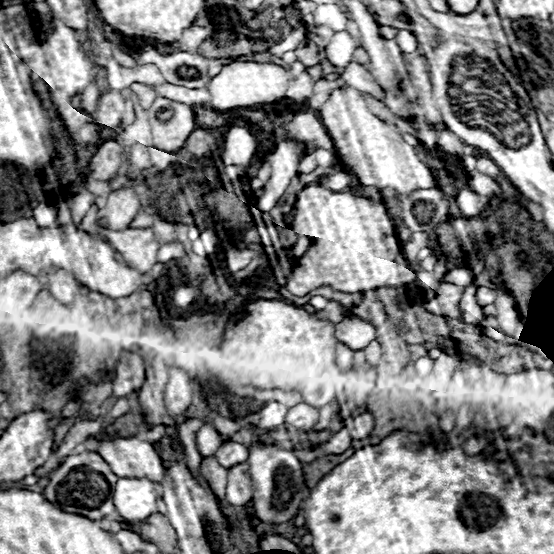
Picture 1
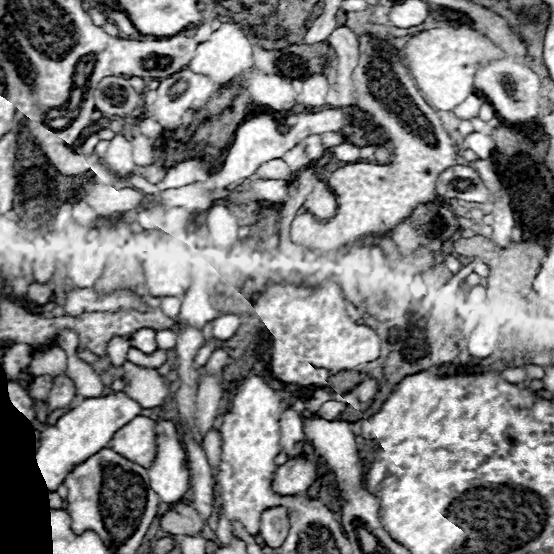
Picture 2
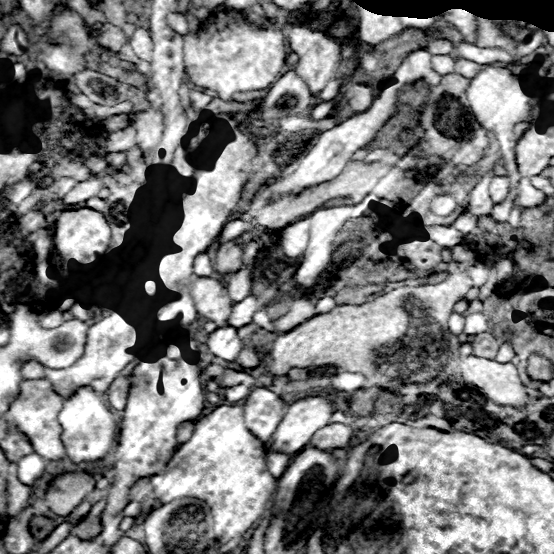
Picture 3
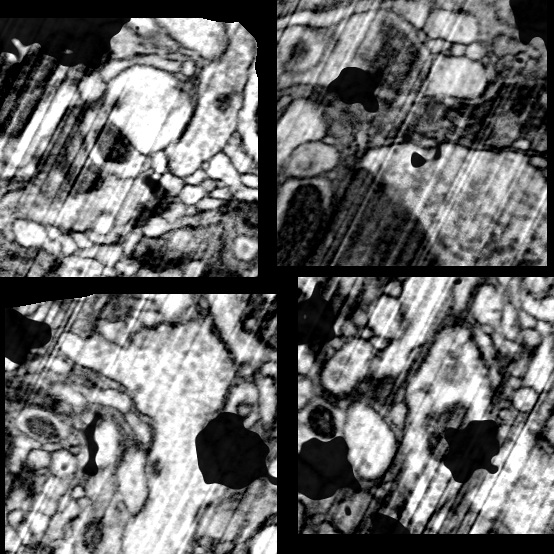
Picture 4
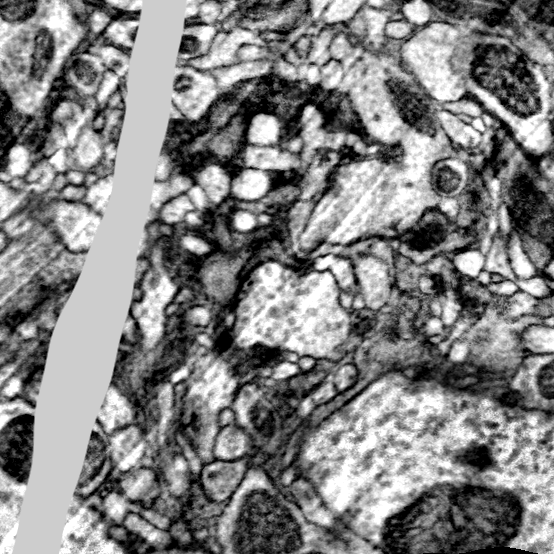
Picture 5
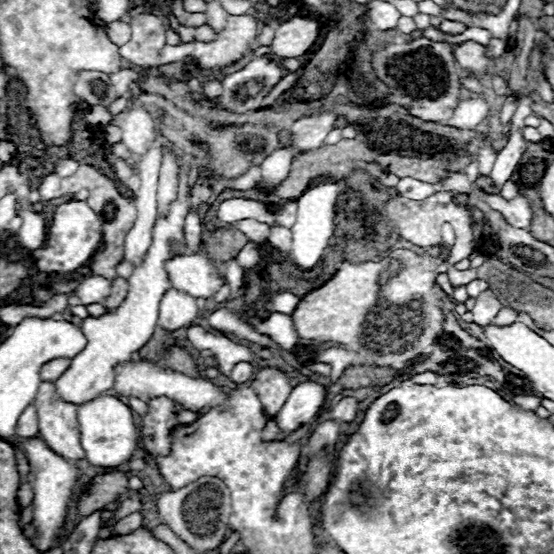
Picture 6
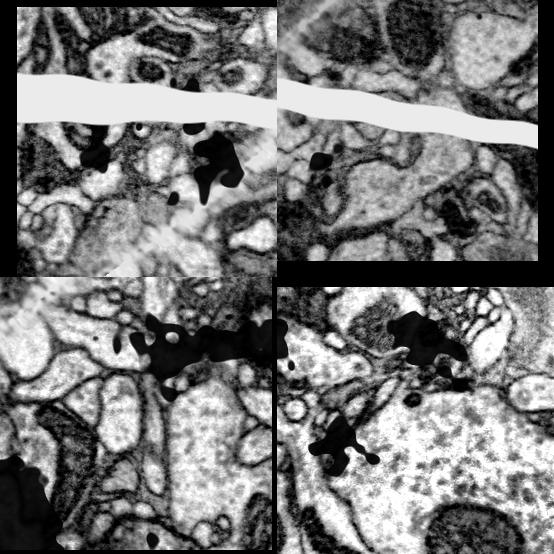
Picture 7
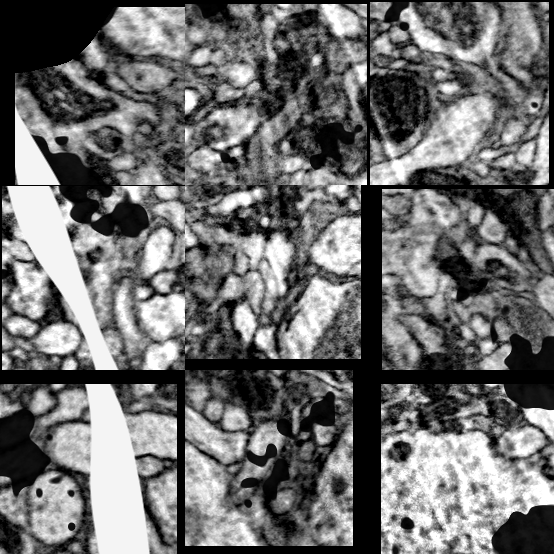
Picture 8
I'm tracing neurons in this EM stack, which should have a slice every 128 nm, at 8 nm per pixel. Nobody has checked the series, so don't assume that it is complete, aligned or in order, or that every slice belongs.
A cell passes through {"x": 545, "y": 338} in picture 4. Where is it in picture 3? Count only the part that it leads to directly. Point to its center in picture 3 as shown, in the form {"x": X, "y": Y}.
{"x": 230, "y": 378}

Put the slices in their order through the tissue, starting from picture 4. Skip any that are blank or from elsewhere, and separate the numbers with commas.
4, 3, 6, 8, 7, 2, 5, 1

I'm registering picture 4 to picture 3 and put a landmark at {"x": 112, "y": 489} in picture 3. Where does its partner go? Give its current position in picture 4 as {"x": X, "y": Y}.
{"x": 407, "y": 513}

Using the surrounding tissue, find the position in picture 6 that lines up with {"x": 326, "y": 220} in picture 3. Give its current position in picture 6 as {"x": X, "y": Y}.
{"x": 320, "y": 191}

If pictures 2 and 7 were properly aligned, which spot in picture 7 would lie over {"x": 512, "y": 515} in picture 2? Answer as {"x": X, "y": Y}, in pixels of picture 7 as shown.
{"x": 484, "y": 547}

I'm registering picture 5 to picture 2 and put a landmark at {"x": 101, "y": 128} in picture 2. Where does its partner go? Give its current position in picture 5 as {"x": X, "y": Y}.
{"x": 71, "y": 101}

